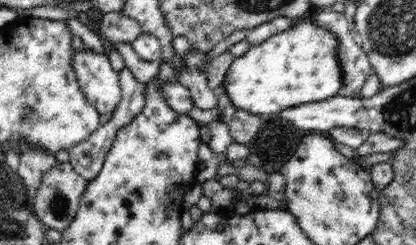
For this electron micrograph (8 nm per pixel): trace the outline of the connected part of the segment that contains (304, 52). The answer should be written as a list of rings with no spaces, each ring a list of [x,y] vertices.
[[[306,20],[298,28],[272,35],[266,41],[251,46],[247,53],[234,57],[227,68],[225,77],[220,81],[218,92],[223,92],[230,104],[239,111],[268,118],[278,115],[285,109],[297,107],[297,105],[323,101],[340,94],[341,70],[336,55],[336,41],[334,35],[328,31],[315,27],[314,23]]]

